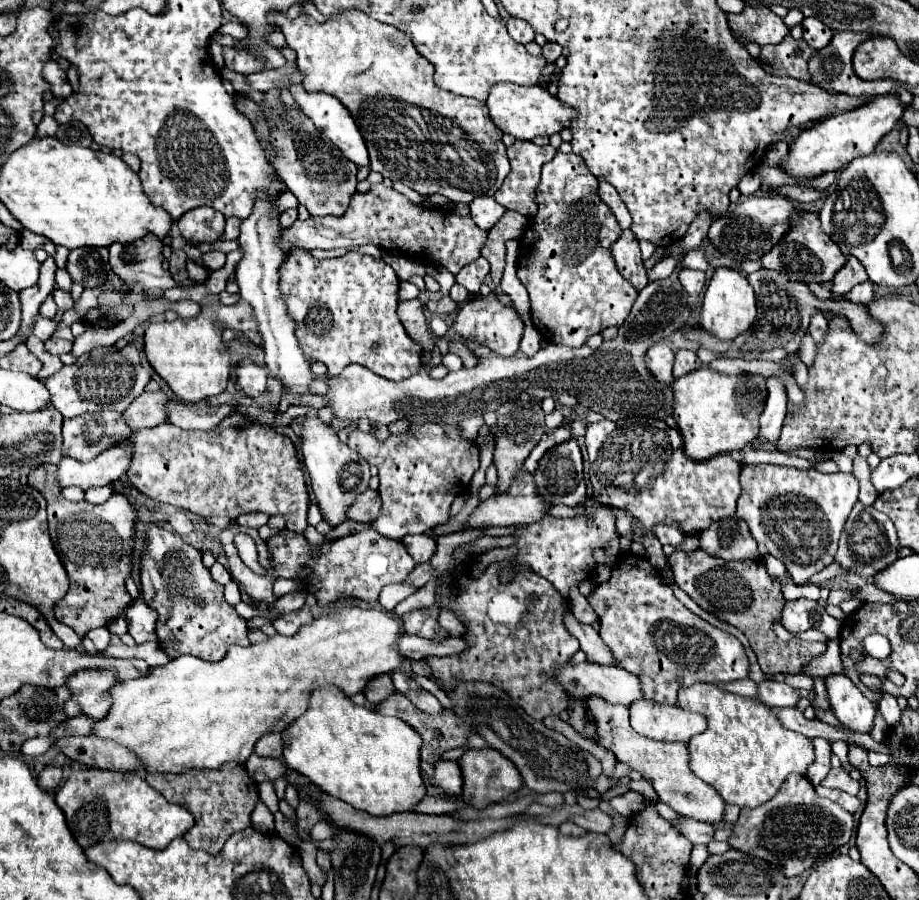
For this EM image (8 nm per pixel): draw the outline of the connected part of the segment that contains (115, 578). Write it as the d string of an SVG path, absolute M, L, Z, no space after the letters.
M44 463L30 471L28 483L38 489L48 503L48 531L56 553L70 577L70 591L54 607L60 623L72 627L78 635L112 623L132 601L126 591L126 577L132 573L132 551L136 535L136 509L122 493L112 493L106 503L72 503L62 497L56 465Z

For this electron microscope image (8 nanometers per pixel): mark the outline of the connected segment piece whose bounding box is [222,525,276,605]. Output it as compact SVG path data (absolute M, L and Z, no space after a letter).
M232 525L228 529L222 531L222 547L224 547L224 553L226 553L226 559L228 559L228 565L230 565L230 575L232 579L240 585L240 589L244 589L250 599L254 601L262 601L266 605L272 605L276 601L274 593L272 593L272 585L274 585L274 575L268 573L268 575L256 575L254 571L250 571L242 559L238 557L238 551L234 547L234 537L238 533L246 533L250 535L254 541L256 541L256 547L258 547L258 555L260 555L260 565L262 567L268 567L270 561L268 561L268 547L266 543L260 539L258 531L256 529L250 529L250 527L240 527L240 525Z

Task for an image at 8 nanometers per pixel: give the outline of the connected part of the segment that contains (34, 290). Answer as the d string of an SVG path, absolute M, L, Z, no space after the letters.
M48 257L40 265L40 279L34 287L22 289L20 291L20 301L22 301L22 325L20 333L30 335L30 327L34 323L34 315L38 313L42 301L52 293L54 289L54 273L56 273L56 263L52 257Z

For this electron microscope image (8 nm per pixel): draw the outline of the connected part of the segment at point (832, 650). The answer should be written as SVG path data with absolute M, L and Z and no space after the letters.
M828 641L828 649L816 657L812 663L802 669L804 675L816 679L816 677L828 677L832 673L842 673L842 663L840 663L840 647L838 641Z

